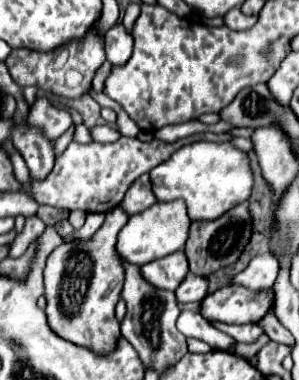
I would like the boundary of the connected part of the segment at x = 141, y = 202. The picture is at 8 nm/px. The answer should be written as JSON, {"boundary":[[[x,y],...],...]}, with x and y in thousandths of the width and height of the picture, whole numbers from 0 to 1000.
{"boundary":[[[482,458],[441,484],[441,495],[428,495],[428,516],[415,516],[415,526],[401,532],[401,547],[415,547],[415,558],[428,563],[462,563],[468,553],[488,553],[495,542],[508,542],[515,532],[522,532],[522,516],[508,511],[502,468],[495,458]]]}

